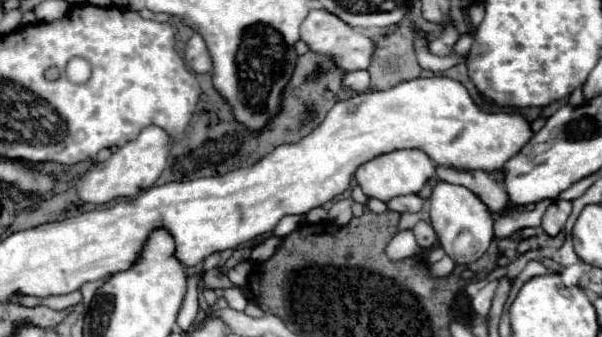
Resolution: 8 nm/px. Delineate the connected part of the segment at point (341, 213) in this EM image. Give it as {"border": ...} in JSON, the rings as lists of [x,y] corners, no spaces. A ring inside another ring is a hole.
{"border":[[[345,198],[345,200],[337,200],[331,208],[329,208],[329,218],[339,224],[339,226],[345,226],[353,214],[351,214],[351,200]]]}

